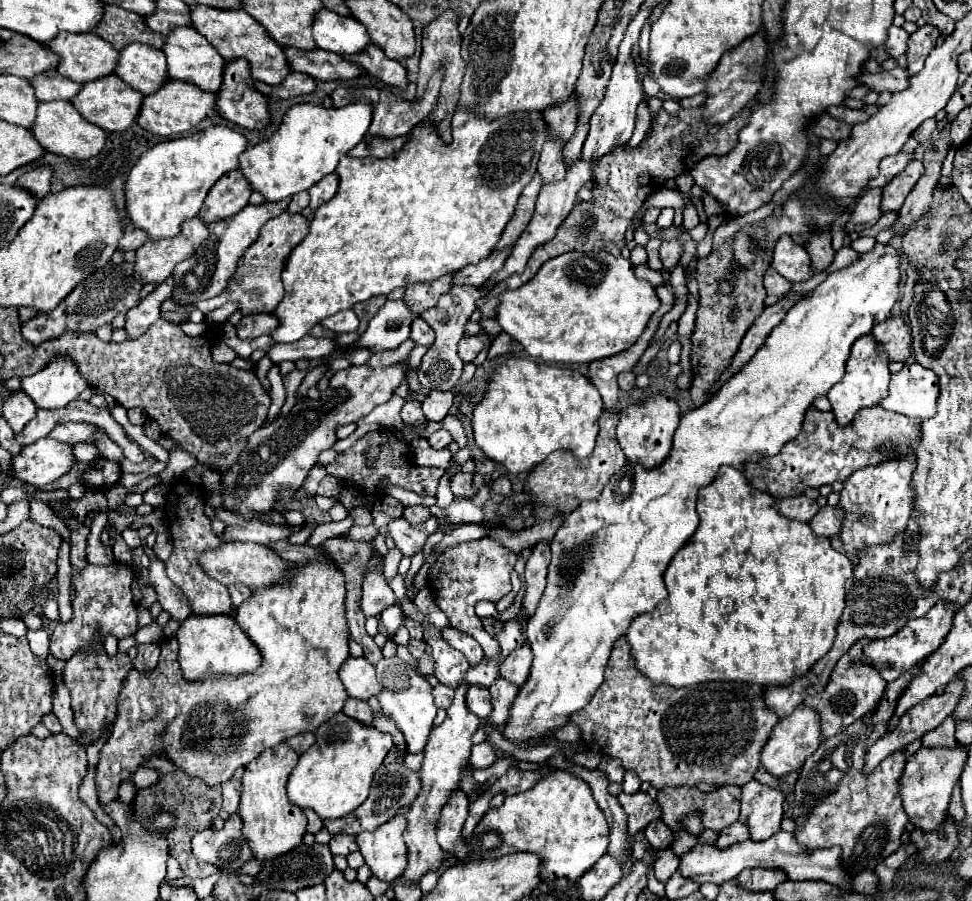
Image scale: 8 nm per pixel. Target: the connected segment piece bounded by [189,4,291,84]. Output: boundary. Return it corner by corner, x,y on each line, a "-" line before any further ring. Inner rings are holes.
191,4
191,22
193,28
207,38
207,42
223,56
223,58
245,58
251,68
253,80
261,80
265,84
279,84
291,70
287,66
283,48
269,38
265,28
257,24
247,12
243,10
217,10
205,4

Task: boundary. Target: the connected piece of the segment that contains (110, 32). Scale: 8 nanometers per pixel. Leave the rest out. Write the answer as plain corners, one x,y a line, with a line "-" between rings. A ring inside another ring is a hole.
103,4
103,18
93,28
97,36
107,40
115,50
125,48
131,42
149,44
153,48
163,46
163,36
149,30
141,16
135,12
117,8
115,4

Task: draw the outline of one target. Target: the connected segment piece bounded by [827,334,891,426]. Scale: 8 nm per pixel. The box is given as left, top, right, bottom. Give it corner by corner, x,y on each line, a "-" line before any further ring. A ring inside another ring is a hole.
873,334
861,336
861,340
857,340
853,344
843,380
827,392
827,398
831,402
831,408
835,412
839,426
847,426
853,420
857,410
867,408
867,406
877,406
879,400
887,396
887,386
889,386
889,378
891,378
887,366
889,366
889,356
885,356
885,350
879,348
877,340
873,340

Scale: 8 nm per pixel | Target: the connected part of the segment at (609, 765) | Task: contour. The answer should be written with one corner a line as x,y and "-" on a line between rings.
607,760
603,766
603,770
607,772
607,778
611,783
623,782
625,770
617,760

